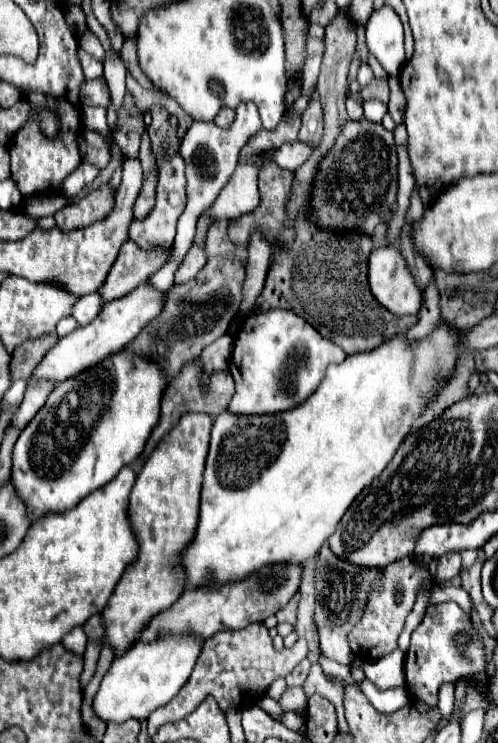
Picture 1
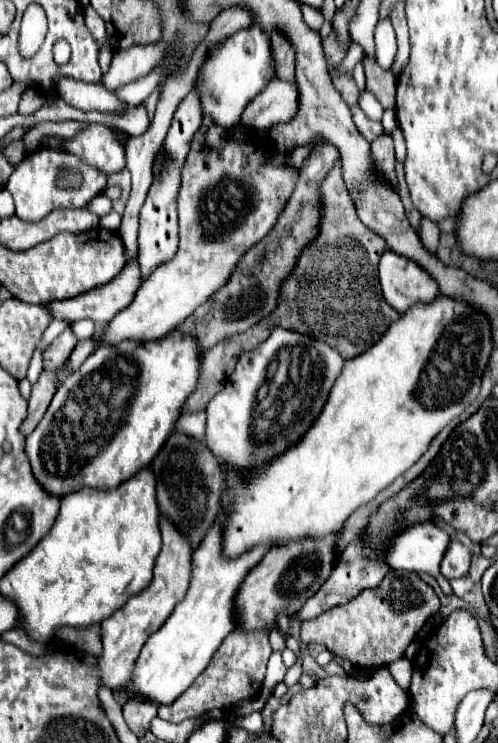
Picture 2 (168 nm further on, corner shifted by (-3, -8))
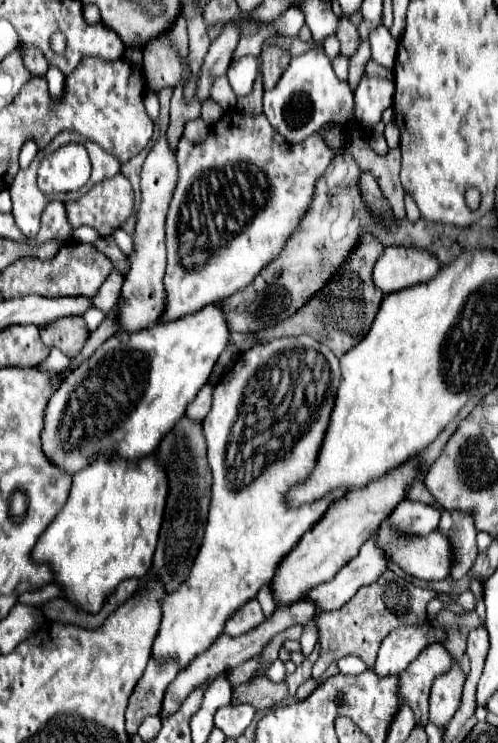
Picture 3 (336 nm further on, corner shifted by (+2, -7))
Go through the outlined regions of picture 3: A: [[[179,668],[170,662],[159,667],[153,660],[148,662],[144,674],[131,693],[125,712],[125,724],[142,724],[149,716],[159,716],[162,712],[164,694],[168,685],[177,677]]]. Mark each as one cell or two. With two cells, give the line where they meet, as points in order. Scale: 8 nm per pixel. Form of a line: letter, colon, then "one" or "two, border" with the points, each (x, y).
A: one

